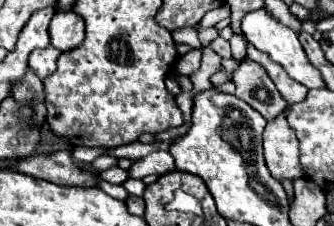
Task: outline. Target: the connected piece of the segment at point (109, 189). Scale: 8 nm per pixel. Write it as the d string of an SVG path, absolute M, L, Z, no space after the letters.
M97 179L97 187L103 189L107 195L111 195L111 197L115 197L115 199L121 199L121 201L125 201L127 195L129 195L121 185L113 185L113 183L107 183L107 181L103 181L103 179Z

